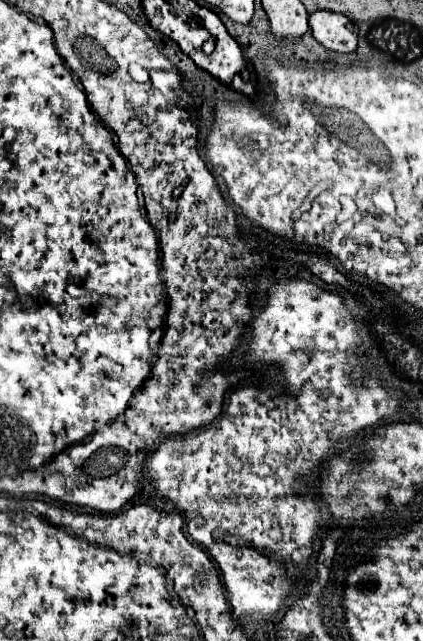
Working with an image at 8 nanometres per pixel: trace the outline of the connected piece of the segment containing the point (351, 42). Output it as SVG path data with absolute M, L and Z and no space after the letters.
M313 12L309 16L313 38L327 50L351 54L357 50L357 24L335 12Z

